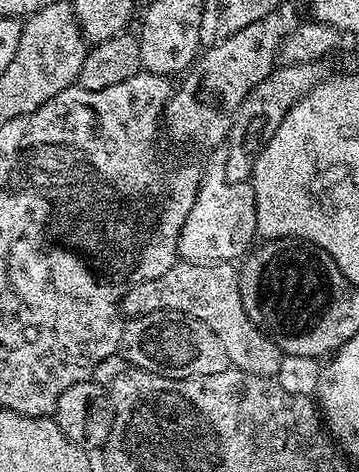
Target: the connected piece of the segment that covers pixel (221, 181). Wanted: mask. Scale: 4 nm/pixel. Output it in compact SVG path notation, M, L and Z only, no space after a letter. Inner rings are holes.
M222 159L213 161L207 169L205 167L202 169L199 178L199 193L193 202L193 208L189 210L189 218L185 218L185 224L181 226L178 259L188 264L235 262L252 251L256 240L257 206L250 183L229 180L226 163Z

